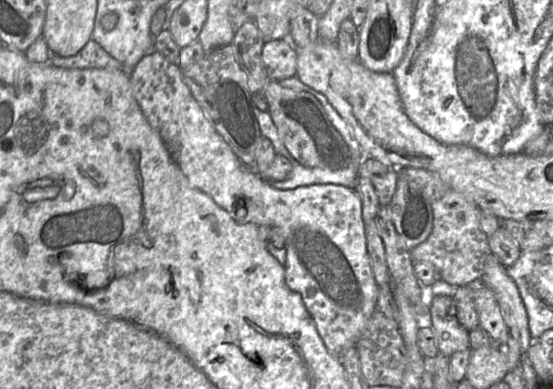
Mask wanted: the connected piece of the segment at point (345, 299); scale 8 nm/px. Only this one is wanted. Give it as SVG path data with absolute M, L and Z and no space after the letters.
M154 51L137 63L130 71L129 77L133 95L145 118L159 134L189 183L210 196L218 206L230 213L236 222L279 228L284 232L286 284L302 297L328 352L340 360L349 348L356 347L370 318L377 310L379 298L379 286L375 281L367 250L362 200L356 189L335 184L302 186L292 190L275 189L258 173L244 165L217 133L184 82L179 66Z

